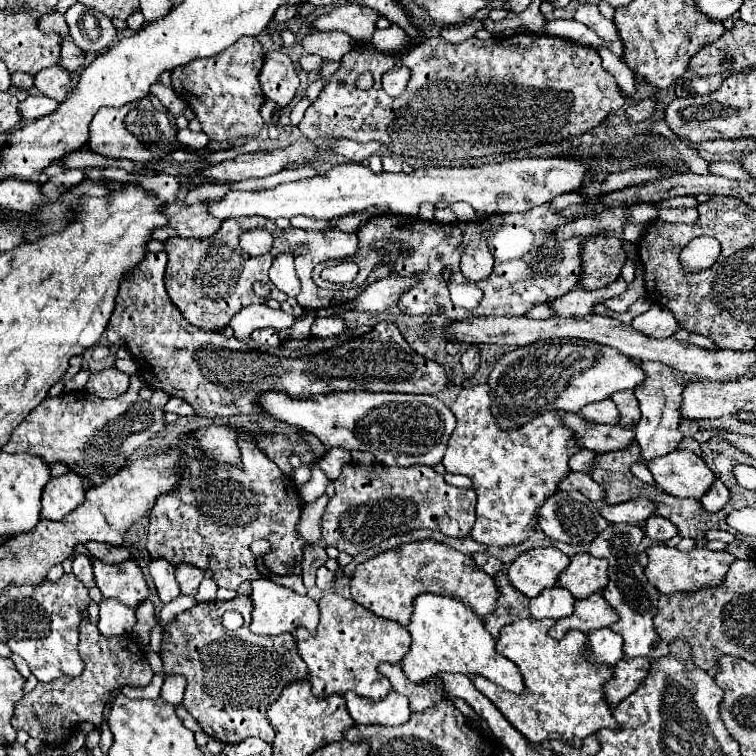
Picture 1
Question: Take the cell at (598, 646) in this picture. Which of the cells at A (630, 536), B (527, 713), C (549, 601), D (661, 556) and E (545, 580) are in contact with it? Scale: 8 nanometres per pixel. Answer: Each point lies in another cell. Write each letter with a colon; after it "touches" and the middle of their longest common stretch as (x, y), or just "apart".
A: touches (622, 640)
B: touches (587, 660)
C: apart
D: apart
E: apart

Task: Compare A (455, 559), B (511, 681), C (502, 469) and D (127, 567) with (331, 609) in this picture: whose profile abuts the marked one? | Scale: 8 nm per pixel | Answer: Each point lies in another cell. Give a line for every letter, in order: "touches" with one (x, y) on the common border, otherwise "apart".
A: touches (377, 614)
B: touches (409, 646)
C: apart
D: apart

